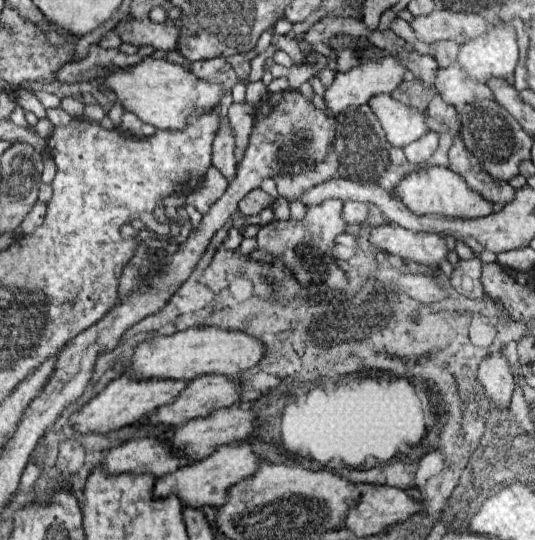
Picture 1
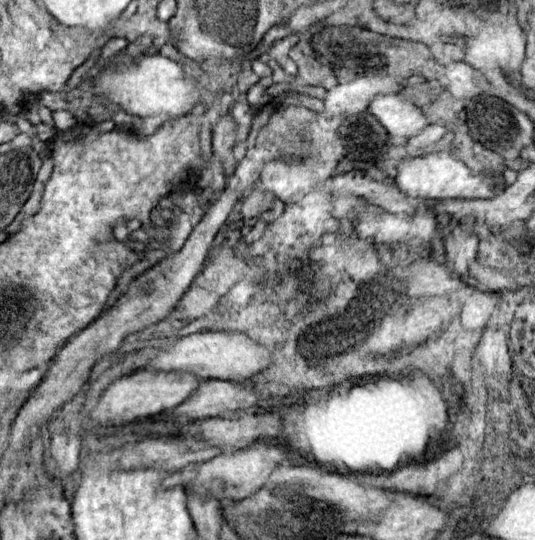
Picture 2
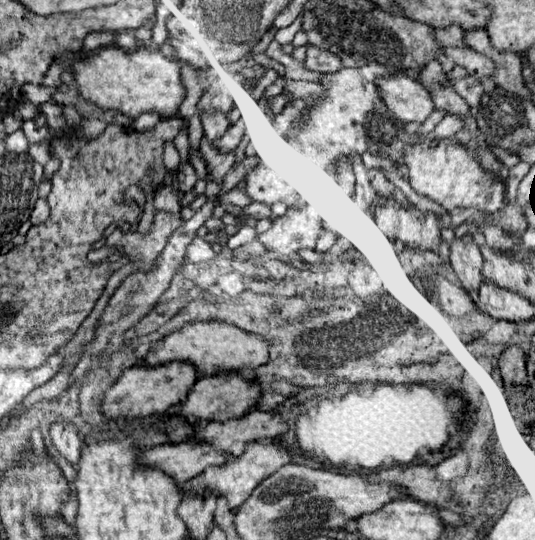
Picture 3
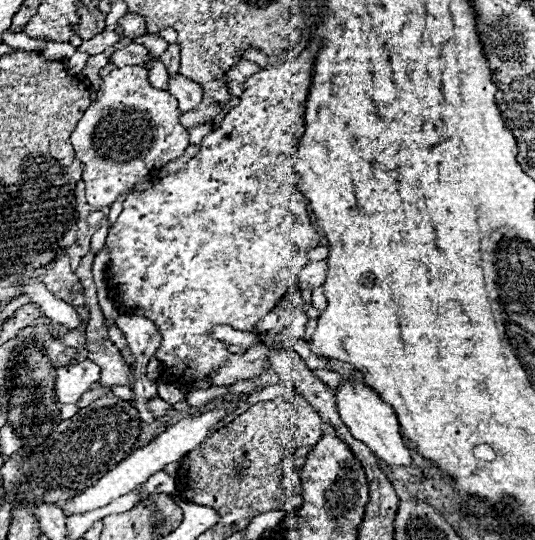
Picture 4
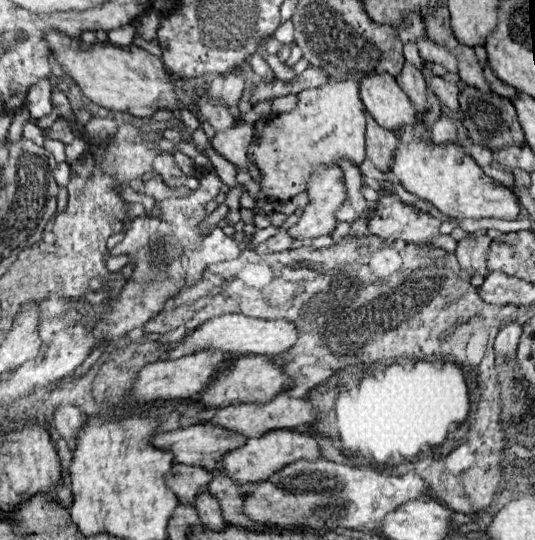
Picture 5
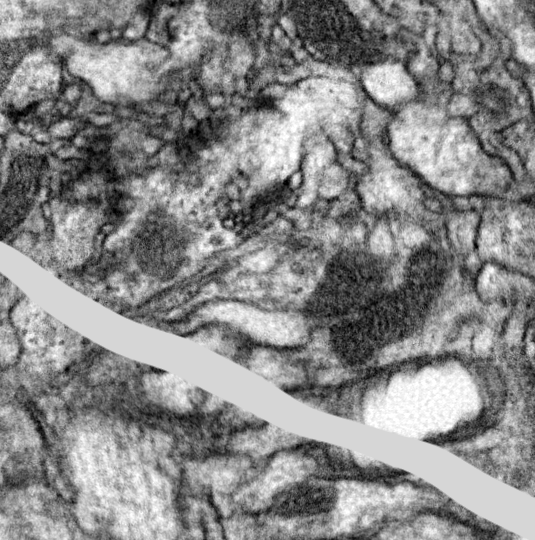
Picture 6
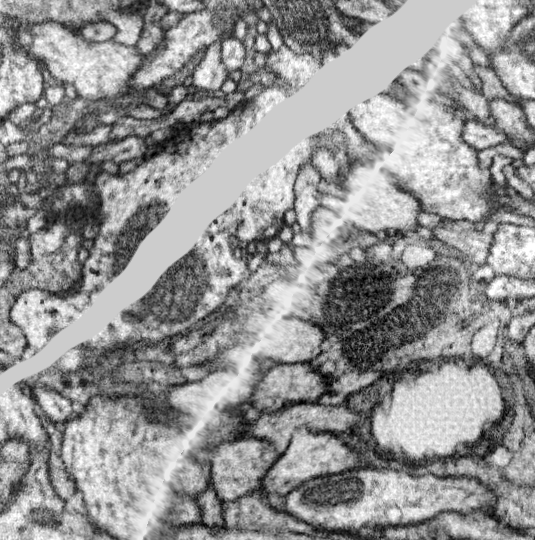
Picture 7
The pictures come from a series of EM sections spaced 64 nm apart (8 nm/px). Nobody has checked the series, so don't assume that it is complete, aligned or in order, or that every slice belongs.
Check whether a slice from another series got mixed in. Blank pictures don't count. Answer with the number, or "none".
4

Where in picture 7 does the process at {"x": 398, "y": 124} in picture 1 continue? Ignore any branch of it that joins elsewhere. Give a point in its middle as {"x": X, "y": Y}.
{"x": 381, "y": 118}

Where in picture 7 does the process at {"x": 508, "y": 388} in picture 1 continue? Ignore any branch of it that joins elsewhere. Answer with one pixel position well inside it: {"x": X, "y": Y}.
{"x": 518, "y": 328}

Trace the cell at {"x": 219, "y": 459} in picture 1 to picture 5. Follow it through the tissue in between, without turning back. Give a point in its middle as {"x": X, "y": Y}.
{"x": 249, "y": 465}

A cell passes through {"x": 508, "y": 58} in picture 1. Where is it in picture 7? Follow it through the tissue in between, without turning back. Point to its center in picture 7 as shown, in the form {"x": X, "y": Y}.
{"x": 490, "y": 8}

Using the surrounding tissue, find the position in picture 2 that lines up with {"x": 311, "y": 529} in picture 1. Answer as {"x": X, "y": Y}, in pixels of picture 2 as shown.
{"x": 320, "y": 534}

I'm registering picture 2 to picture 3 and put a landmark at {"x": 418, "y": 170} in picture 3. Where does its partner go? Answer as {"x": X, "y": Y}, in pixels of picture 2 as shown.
{"x": 406, "y": 170}

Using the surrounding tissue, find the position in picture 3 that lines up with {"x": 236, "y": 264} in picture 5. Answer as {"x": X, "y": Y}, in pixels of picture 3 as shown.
{"x": 216, "y": 268}

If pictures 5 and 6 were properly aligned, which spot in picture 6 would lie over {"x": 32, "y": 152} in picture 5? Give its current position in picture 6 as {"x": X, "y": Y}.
{"x": 29, "y": 147}

